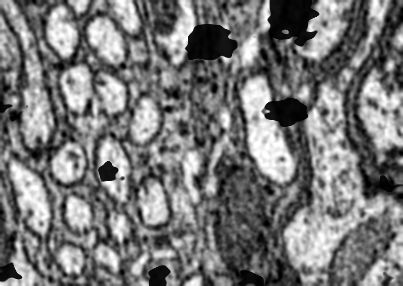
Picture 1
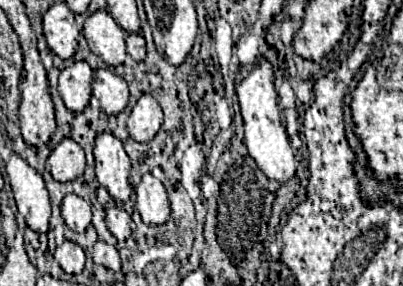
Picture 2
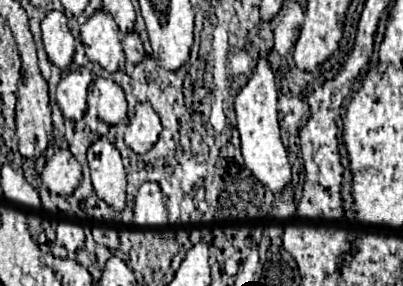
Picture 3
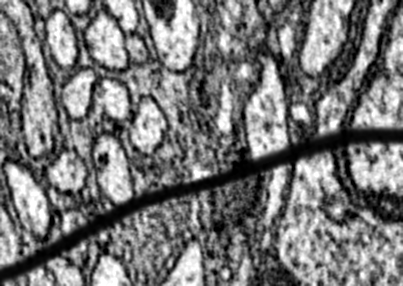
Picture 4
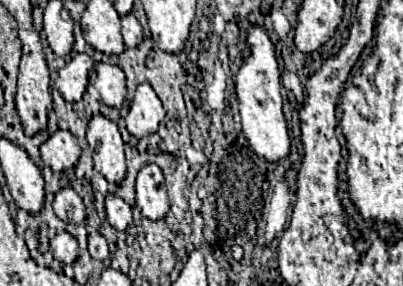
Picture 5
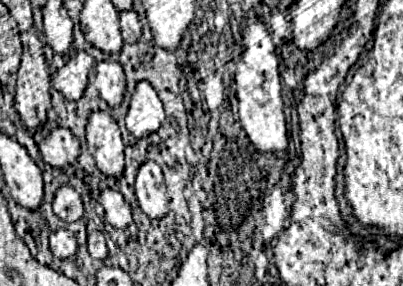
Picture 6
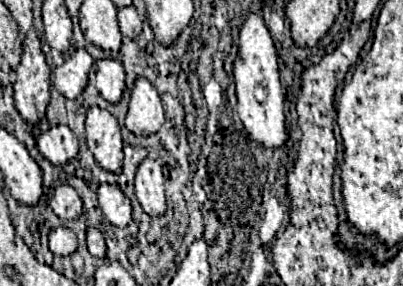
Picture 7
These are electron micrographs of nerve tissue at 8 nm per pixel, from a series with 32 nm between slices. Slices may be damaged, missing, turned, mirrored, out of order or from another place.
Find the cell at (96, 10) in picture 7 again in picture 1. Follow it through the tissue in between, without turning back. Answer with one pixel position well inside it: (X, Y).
(105, 38)

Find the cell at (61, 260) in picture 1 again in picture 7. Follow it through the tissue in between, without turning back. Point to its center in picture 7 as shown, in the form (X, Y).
(62, 241)

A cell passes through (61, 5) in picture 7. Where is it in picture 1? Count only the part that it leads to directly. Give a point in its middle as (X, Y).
(61, 31)

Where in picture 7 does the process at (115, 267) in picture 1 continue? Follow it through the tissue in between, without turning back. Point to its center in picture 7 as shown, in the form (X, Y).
(96, 244)

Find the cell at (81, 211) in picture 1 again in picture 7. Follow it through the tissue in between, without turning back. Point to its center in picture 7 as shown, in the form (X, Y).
(66, 203)

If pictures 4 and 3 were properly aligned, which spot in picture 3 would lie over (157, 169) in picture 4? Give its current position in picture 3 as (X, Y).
(150, 165)

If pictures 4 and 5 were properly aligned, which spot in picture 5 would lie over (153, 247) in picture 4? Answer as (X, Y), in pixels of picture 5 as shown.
(157, 263)

